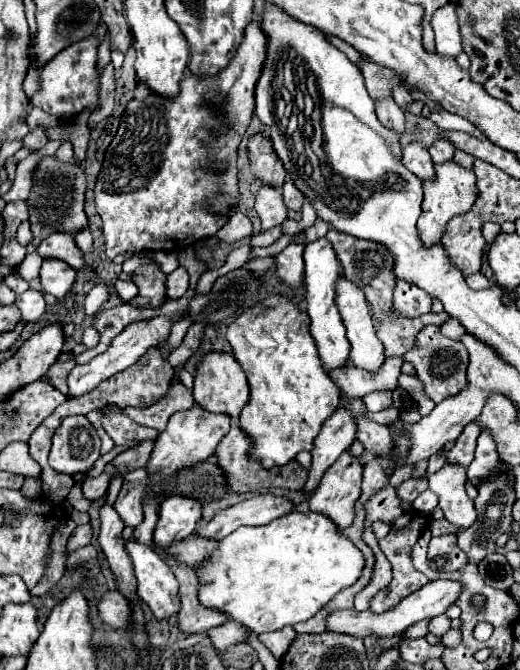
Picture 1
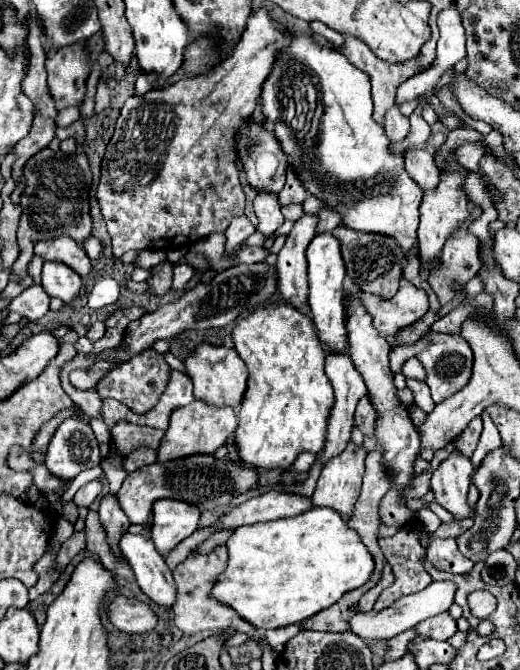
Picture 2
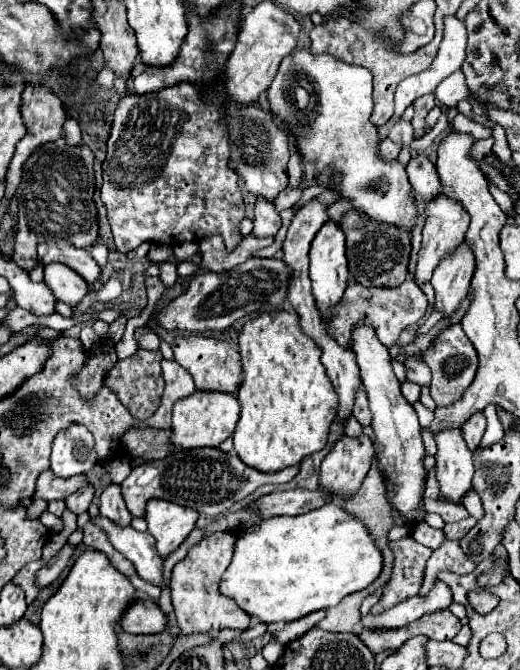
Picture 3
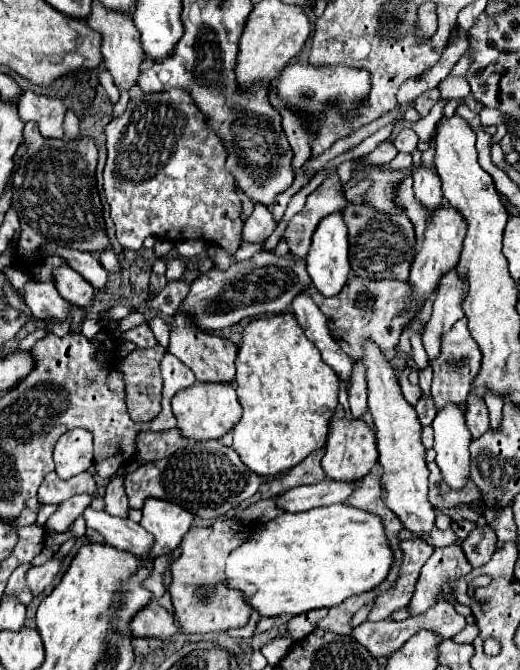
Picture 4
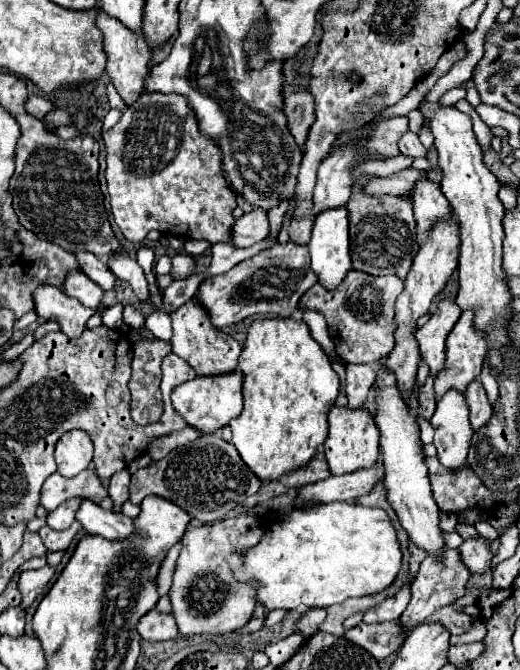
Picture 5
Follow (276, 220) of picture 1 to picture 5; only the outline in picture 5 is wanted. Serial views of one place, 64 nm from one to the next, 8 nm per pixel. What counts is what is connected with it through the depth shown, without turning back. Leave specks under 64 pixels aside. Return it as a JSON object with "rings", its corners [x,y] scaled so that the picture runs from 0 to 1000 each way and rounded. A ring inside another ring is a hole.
{"rings":[[[488,310],[481,319],[469,319],[454,328],[446,340],[446,361],[454,370],[477,370],[519,349],[515,319],[504,310]]]}

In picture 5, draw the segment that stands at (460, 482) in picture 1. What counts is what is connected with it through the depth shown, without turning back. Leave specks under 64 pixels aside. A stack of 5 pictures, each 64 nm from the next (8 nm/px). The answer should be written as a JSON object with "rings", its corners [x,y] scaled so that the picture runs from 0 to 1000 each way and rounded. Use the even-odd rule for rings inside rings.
{"rings":[[[858,585],[838,606],[831,621],[835,636],[835,666],[842,672],[842,687],[862,701],[885,701],[896,693],[908,636],[900,633],[900,606],[892,603],[892,588]]]}

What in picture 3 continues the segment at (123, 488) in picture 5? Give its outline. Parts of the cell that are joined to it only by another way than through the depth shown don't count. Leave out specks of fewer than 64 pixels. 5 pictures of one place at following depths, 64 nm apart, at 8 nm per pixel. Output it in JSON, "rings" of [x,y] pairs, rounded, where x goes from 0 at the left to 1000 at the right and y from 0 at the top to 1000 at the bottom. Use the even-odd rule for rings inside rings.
{"rings":[[[212,722],[196,740],[192,740],[192,770],[215,776],[219,782],[227,785],[246,785],[254,770],[250,764],[242,761],[242,752],[235,746],[235,734],[231,734],[231,725],[223,722]]]}

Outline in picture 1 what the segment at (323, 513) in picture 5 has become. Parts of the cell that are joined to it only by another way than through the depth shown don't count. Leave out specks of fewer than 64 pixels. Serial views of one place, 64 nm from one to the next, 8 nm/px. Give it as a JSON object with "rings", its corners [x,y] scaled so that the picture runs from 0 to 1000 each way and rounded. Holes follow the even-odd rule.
{"rings":[[[558,764],[542,773],[523,776],[519,782],[492,788],[458,788],[423,806],[419,818],[396,830],[381,848],[381,899],[396,907],[431,913],[442,925],[473,934],[477,940],[527,943],[546,934],[565,934],[600,922],[631,896],[650,887],[658,878],[677,875],[696,854],[700,833],[696,824],[658,800],[658,794],[612,764]]]}

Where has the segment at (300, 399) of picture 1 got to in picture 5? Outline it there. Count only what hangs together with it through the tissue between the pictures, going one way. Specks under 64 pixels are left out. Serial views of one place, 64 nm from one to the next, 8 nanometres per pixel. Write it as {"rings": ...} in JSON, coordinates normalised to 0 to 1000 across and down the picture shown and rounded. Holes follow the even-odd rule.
{"rings":[[[496,475],[477,487],[477,504],[458,534],[458,552],[465,555],[465,591],[469,612],[446,627],[446,663],[454,666],[469,693],[500,716],[531,716],[550,704],[581,699],[627,657],[631,648],[631,615],[638,612],[654,567],[638,552],[635,537],[623,531],[623,522],[600,510],[592,490],[581,478],[569,475]]]}

